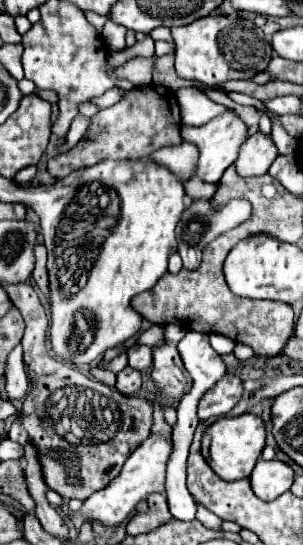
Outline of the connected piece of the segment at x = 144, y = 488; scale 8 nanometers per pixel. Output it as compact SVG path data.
M153 435L141 443L141 447L137 447L133 451L133 455L127 459L127 463L123 465L123 471L101 491L93 493L89 499L83 501L79 513L83 515L85 521L101 521L107 527L119 525L129 513L135 511L135 505L145 499L151 493L163 493L165 491L165 465L167 459L171 455L171 441L161 437L161 435Z

